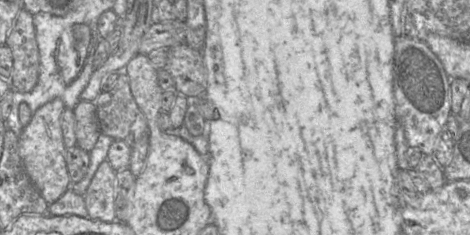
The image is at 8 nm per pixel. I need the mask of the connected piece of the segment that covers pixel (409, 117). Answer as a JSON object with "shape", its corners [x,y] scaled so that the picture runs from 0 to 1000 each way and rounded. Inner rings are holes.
{"shape":[[[862,145],[843,157],[836,272],[836,387],[845,528],[853,528],[874,634],[921,660],[932,570],[960,485],[960,332],[911,191]]]}

